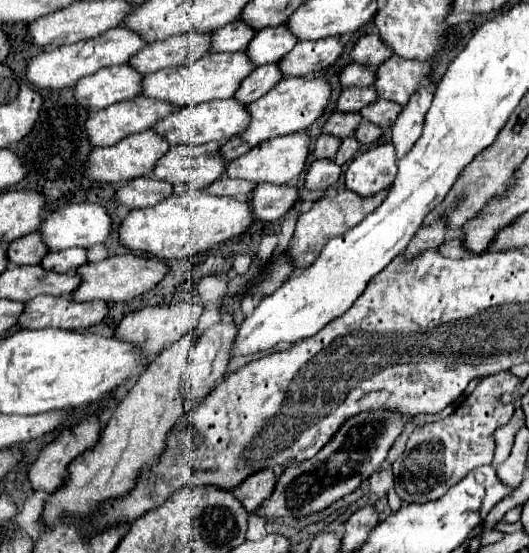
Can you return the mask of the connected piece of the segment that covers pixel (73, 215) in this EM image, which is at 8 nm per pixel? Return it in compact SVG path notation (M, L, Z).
M74 203L74 205L66 205L54 213L50 213L42 227L40 233L48 245L50 251L60 251L60 249L68 249L68 247L92 247L94 243L102 243L108 239L112 229L112 219L108 217L106 209L98 203Z

